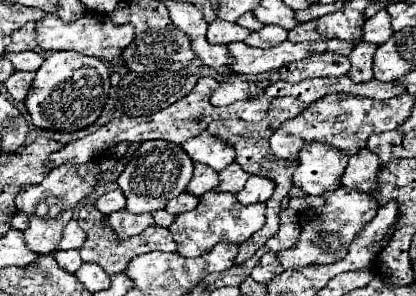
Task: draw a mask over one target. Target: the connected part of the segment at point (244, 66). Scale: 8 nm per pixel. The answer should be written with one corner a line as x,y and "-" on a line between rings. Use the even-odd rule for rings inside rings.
320,40
320,42
282,42
274,48
262,50
262,48
250,48
244,42
238,44
228,44
228,50
232,54
232,70
236,74
246,74
246,76
256,76
262,72
278,70
290,62
300,62
312,54
320,52
336,52
342,56
348,56
354,50
354,42
346,40

